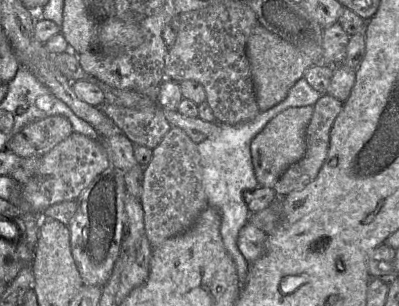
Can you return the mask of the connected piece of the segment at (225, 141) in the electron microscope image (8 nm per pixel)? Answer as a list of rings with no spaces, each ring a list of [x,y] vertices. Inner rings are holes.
[[[301,78],[292,86],[283,101],[269,110],[260,111],[254,120],[238,125],[219,124],[216,133],[198,143],[204,191],[209,206],[216,208],[221,214],[220,233],[223,245],[236,266],[241,285],[246,281],[249,263],[239,251],[237,238],[251,214],[247,207],[247,196],[260,185],[253,169],[251,142],[280,112],[293,107],[314,106],[321,96],[304,78]]]

